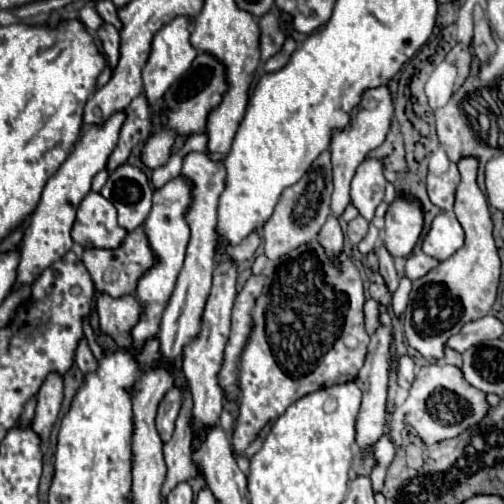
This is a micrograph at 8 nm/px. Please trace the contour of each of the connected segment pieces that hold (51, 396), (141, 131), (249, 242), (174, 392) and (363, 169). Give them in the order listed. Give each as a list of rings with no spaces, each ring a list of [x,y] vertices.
[[[51,372],[37,394],[37,410],[33,418],[33,430],[43,440],[51,432],[51,426],[59,414],[61,402],[63,402],[63,376],[59,372]]]
[[[139,94],[129,108],[125,110],[127,118],[123,122],[121,134],[119,134],[119,144],[113,150],[111,158],[109,158],[109,168],[117,168],[121,164],[127,162],[129,152],[133,146],[137,146],[139,142],[145,142],[149,132],[151,132],[151,120],[149,120],[149,102],[145,98],[145,94]]]
[[[255,232],[255,234],[251,234],[247,240],[243,240],[239,246],[231,248],[231,250],[229,250],[229,254],[231,254],[235,260],[239,260],[239,262],[251,260],[251,258],[255,256],[255,250],[257,250],[259,242],[261,242],[261,238],[259,238],[259,234]]]
[[[173,386],[163,396],[163,400],[159,404],[159,412],[157,412],[157,432],[159,432],[163,442],[167,442],[173,434],[179,408],[181,408],[181,390],[177,386]]]
[[[367,158],[357,168],[357,174],[351,182],[351,202],[359,208],[359,214],[365,220],[373,220],[375,208],[385,196],[385,166],[379,158]]]

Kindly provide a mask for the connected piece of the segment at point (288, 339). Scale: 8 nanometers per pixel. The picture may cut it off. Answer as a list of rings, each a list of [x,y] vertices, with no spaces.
[[[317,240],[291,250],[275,264],[253,306],[253,326],[241,354],[239,418],[231,436],[235,456],[241,456],[265,424],[299,398],[357,378],[369,344],[363,328],[363,292],[361,274],[349,256],[339,254],[335,262]]]

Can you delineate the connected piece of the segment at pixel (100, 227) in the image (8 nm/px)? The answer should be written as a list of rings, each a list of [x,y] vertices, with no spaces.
[[[89,192],[77,210],[77,220],[71,230],[73,242],[83,248],[115,250],[123,244],[127,230],[117,224],[115,206],[97,192]]]

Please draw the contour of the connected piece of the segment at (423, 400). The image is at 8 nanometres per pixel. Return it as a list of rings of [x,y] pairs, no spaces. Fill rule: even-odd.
[[[429,362],[419,368],[405,404],[395,408],[389,414],[387,434],[389,434],[391,442],[397,448],[401,448],[401,430],[405,424],[411,424],[413,428],[417,428],[417,434],[427,444],[435,444],[435,442],[459,436],[469,426],[477,424],[487,414],[487,410],[489,410],[489,406],[485,402],[485,394],[481,390],[473,388],[471,384],[467,384],[457,366]]]

